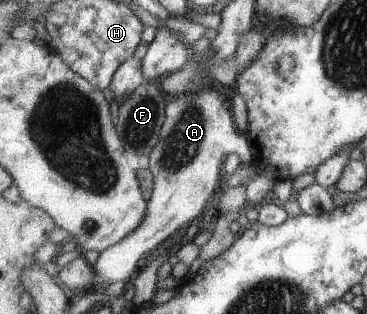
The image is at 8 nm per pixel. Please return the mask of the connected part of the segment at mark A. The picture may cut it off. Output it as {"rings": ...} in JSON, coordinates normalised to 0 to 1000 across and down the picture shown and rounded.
{"rings":[[[572,274],[545,299],[488,306],[458,325],[452,382],[439,414],[433,455],[406,494],[406,538],[420,557],[420,599],[414,624],[403,634],[395,697],[346,755],[270,809],[267,825],[251,844],[256,863],[251,908],[259,920],[272,917],[278,895],[354,898],[387,847],[395,812],[406,812],[422,787],[433,787],[450,761],[460,761],[499,717],[534,710],[559,672],[569,634],[605,602],[613,561],[608,519],[619,513],[624,494],[638,490],[657,516],[684,519],[689,513],[684,449],[649,411],[629,344],[613,347],[608,322],[619,318],[605,293],[602,283],[589,287]]]}

